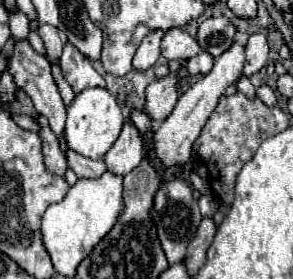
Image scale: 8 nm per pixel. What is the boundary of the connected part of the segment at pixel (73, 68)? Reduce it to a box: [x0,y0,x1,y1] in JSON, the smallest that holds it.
[61,43,105,93]

